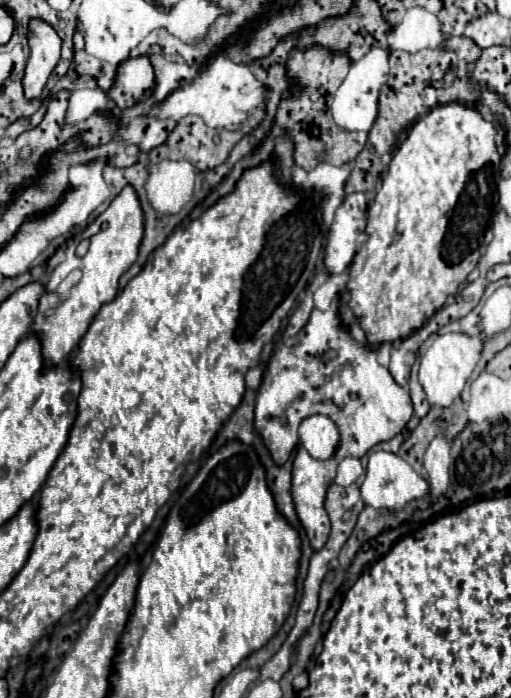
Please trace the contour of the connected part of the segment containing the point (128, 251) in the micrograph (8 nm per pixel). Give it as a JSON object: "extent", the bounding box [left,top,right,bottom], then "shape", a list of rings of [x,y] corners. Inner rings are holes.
{"extent":[33,185,143,365],"shape":[[[127,185],[113,201],[111,205],[93,221],[89,223],[83,233],[81,233],[83,239],[91,239],[91,245],[89,245],[89,251],[83,255],[83,257],[77,257],[75,255],[75,245],[71,245],[67,249],[67,257],[63,263],[59,263],[49,281],[47,281],[47,297],[49,299],[57,299],[57,285],[75,269],[79,269],[83,273],[81,281],[77,283],[77,287],[69,293],[69,297],[65,301],[61,301],[59,305],[55,305],[55,313],[49,321],[45,321],[43,325],[33,325],[33,331],[41,335],[41,341],[43,341],[43,357],[45,357],[45,363],[47,365],[59,365],[63,363],[71,349],[77,347],[77,343],[81,341],[81,337],[85,335],[87,327],[91,325],[91,321],[95,319],[97,311],[101,309],[101,305],[109,303],[115,299],[117,295],[117,283],[119,283],[119,277],[135,263],[137,259],[137,253],[139,253],[139,245],[141,245],[141,239],[143,239],[143,209],[139,205],[139,199],[137,199],[137,193],[131,185]],[[107,221],[109,227],[105,231],[101,231],[101,223]]]}

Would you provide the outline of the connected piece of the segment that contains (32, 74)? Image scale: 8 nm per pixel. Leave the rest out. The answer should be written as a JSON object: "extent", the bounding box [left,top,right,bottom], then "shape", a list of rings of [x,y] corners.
{"extent":[23,19,61,99],"shape":[[[43,19],[29,21],[27,37],[29,37],[31,55],[27,59],[23,89],[29,99],[35,99],[43,91],[55,65],[61,61],[61,37]]]}

